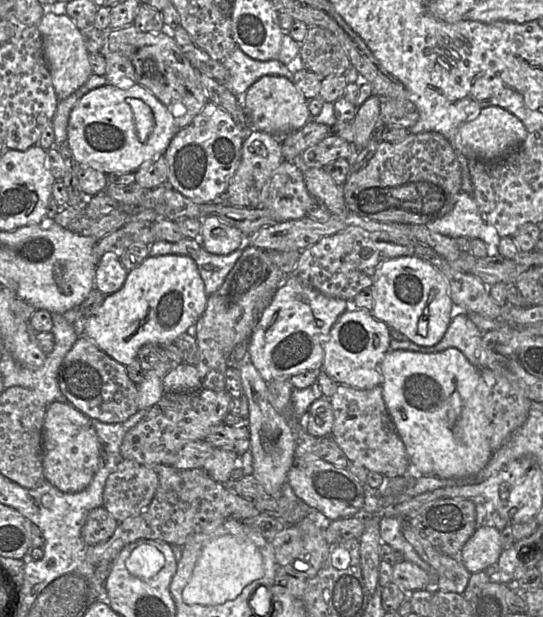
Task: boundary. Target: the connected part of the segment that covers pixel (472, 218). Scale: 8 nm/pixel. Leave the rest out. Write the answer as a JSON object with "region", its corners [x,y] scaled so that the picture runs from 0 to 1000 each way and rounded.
{"region":[[[853,311],[843,314],[834,339],[823,348],[783,366],[796,376],[836,387],[884,387],[899,399],[899,412],[913,402],[923,387],[913,371],[888,355],[871,319]]]}

